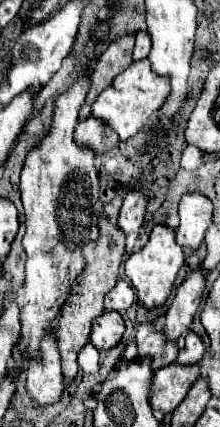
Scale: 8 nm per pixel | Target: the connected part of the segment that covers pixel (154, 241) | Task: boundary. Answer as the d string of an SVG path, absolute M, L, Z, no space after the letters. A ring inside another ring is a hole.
M155 224L149 236L149 242L139 250L133 252L129 256L129 260L125 262L125 274L131 280L131 286L137 292L137 298L147 306L147 308L155 308L167 302L175 276L179 272L179 268L183 266L185 256L183 256L183 248L175 242L175 230L165 226L165 224Z

